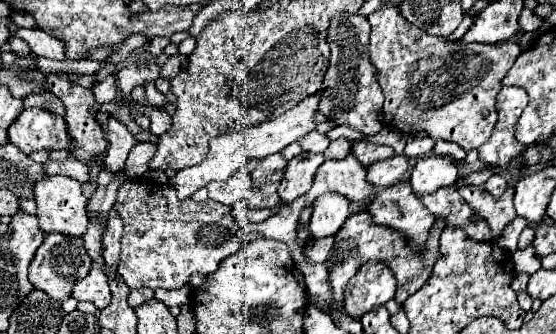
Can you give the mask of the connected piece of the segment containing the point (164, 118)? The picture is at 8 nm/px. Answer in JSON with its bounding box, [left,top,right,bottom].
[132,105,172,136]

